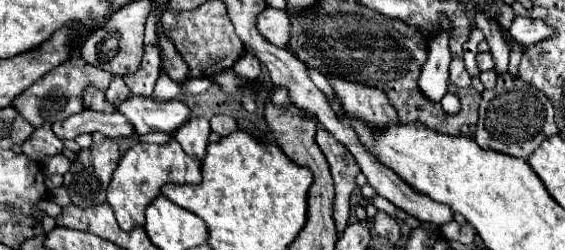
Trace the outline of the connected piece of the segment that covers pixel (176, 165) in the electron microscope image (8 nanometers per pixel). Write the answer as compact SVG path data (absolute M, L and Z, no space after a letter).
M172 139L166 147L164 145L134 145L124 153L118 161L118 169L108 187L108 203L114 209L116 221L122 231L132 231L136 225L144 225L146 221L146 207L162 195L162 187L166 183L176 185L198 185L202 181L200 175L200 161L188 157L182 147Z

